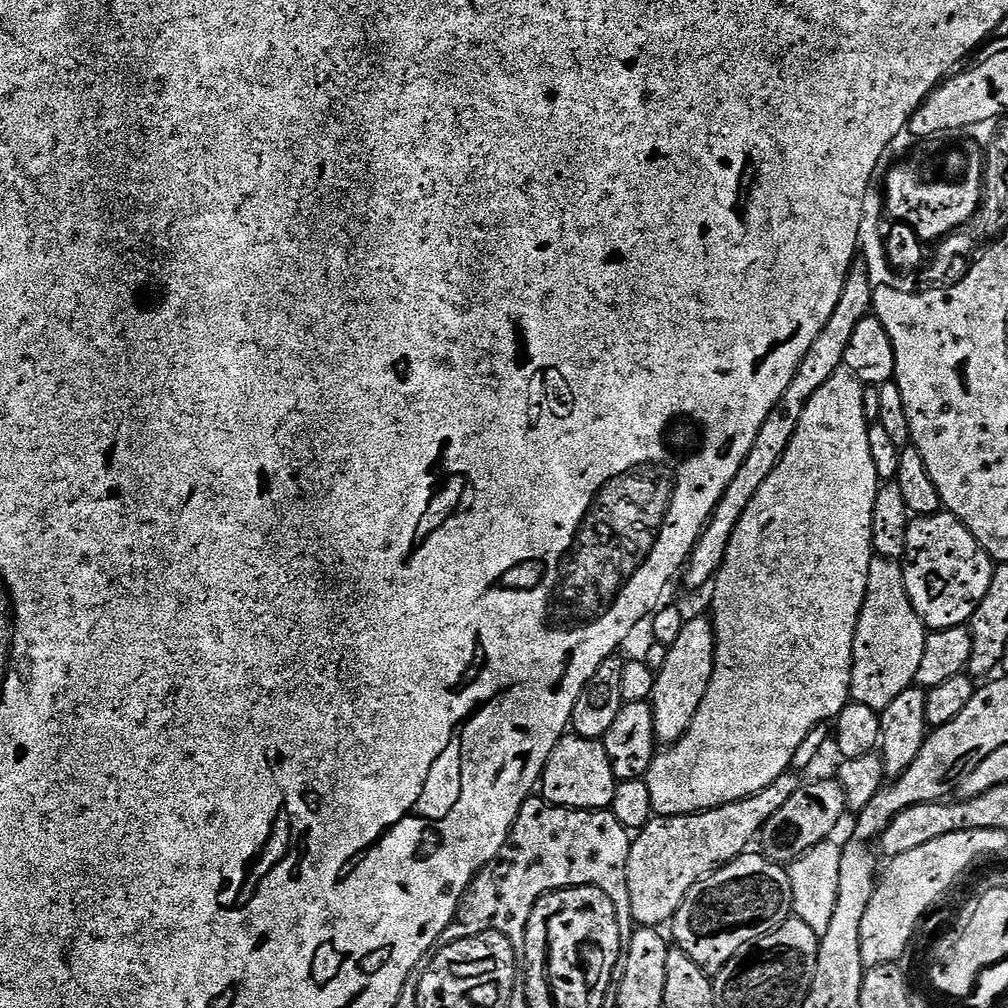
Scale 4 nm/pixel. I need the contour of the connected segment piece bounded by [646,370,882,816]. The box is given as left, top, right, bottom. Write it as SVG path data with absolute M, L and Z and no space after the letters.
M841 370L828 379L826 386L822 386L822 390L818 390L818 394L810 398L810 402L806 402L806 410L802 410L802 422L798 422L798 430L794 430L794 438L790 438L790 446L786 446L782 462L778 462L770 478L766 478L766 482L758 486L758 494L750 498L742 518L738 518L738 526L734 526L730 534L724 560L710 584L710 589L712 588L710 619L716 632L716 669L710 678L706 698L702 698L702 706L698 706L698 714L694 714L694 722L690 722L684 737L667 750L652 757L646 779L652 810L656 816L686 816L693 812L720 808L723 804L733 804L748 796L757 796L764 788L770 786L770 782L774 782L792 768L794 752L805 741L807 734L819 724L835 721L840 711L850 703L854 634L862 602L866 598L866 578L870 574L870 562L874 558L872 550L874 498L882 483L874 466L874 458L870 458L868 437L870 422L862 410L864 389L865 385L851 372Z

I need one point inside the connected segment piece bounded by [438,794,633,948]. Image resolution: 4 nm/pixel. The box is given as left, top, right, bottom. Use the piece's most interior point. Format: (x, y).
(550, 848)

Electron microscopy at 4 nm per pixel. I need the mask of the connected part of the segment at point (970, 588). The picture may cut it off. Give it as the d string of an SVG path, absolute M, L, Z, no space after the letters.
M941 510L932 516L915 517L915 519L909 523L908 529L906 530L906 550L902 557L902 567L904 569L904 581L906 582L906 594L918 614L918 618L924 624L925 629L935 630L937 628L959 628L969 623L969 620L976 610L976 606L982 602L986 596L986 592L990 589L994 561L992 557L988 555L988 551L976 541L974 534L970 534L970 530L966 530L966 526L958 517L953 516L952 513L947 510Z

